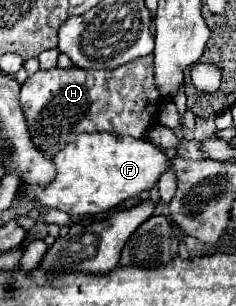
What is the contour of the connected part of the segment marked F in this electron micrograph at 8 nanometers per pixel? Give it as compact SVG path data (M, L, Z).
M113 133L81 135L75 143L69 143L55 157L57 177L47 187L27 187L25 193L31 199L39 199L43 205L65 211L69 215L97 215L105 213L123 201L151 191L159 177L169 169L171 157L151 141L131 139Z

